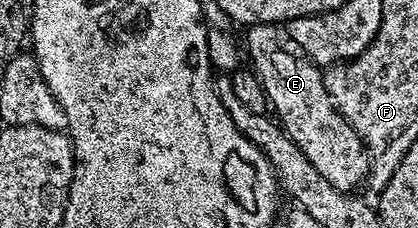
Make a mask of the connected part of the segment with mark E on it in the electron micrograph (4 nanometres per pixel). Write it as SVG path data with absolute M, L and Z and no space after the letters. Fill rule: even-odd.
M277 24L252 25L245 32L244 49L250 52L249 64L258 74L269 108L282 130L289 135L292 143L296 143L296 147L300 147L300 151L304 151L304 155L308 155L308 163L312 163L312 167L316 167L316 171L320 171L332 187L357 190L357 185L369 178L370 154L360 134L342 118L332 103L324 87L323 70L293 48L285 49Z

